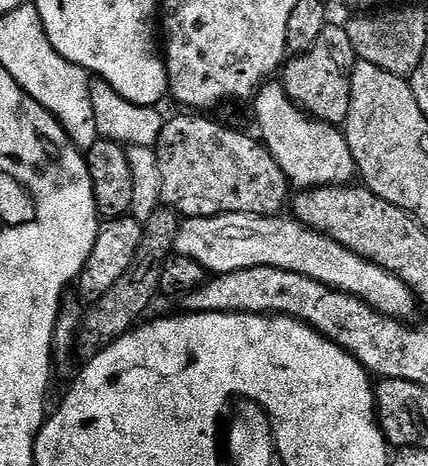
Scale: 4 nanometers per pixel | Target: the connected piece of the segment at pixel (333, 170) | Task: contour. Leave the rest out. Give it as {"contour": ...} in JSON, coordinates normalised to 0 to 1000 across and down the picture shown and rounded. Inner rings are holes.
{"contour":[[[626,178],[596,202],[596,268],[605,275],[603,300],[647,341],[647,358],[692,408],[811,401],[832,386],[834,365],[825,324],[815,324],[811,288],[799,275],[762,268],[720,251],[671,208],[659,180]]]}

